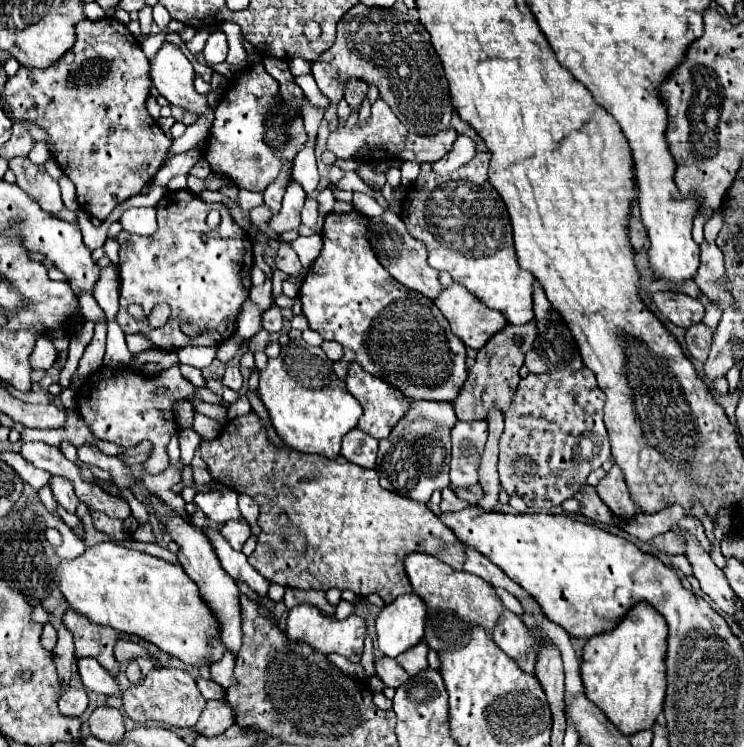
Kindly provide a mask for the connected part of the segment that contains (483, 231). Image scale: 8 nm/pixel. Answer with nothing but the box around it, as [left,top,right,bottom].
[401,151,535,325]

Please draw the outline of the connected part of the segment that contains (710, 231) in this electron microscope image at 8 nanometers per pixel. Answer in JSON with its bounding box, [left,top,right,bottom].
[704,207,723,241]

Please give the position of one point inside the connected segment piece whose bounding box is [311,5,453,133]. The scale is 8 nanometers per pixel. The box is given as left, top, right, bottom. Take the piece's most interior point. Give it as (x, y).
(382, 46)

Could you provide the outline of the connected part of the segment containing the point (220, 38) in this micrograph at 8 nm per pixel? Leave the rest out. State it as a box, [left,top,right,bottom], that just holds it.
[203,29,227,67]

